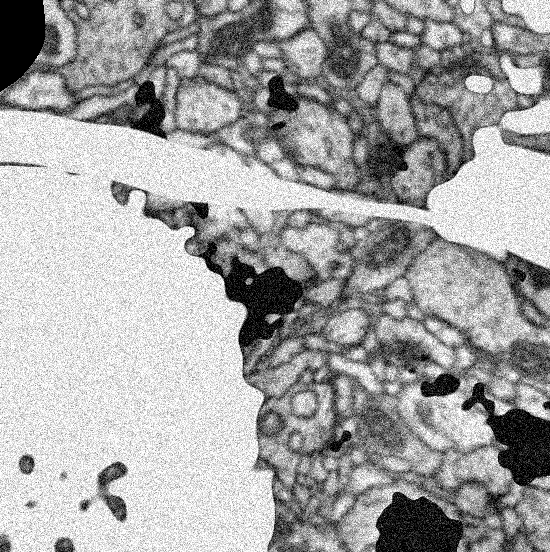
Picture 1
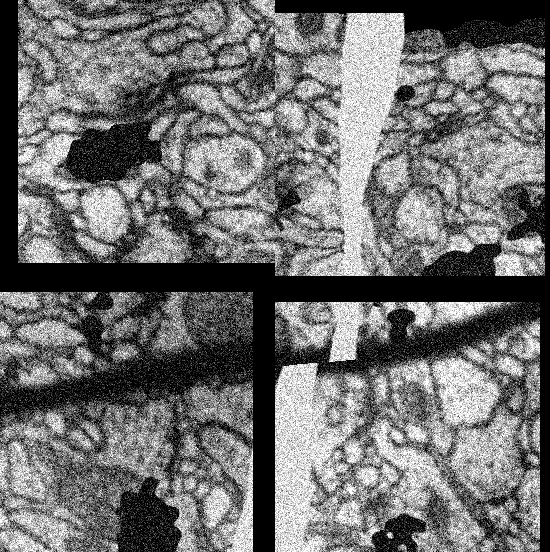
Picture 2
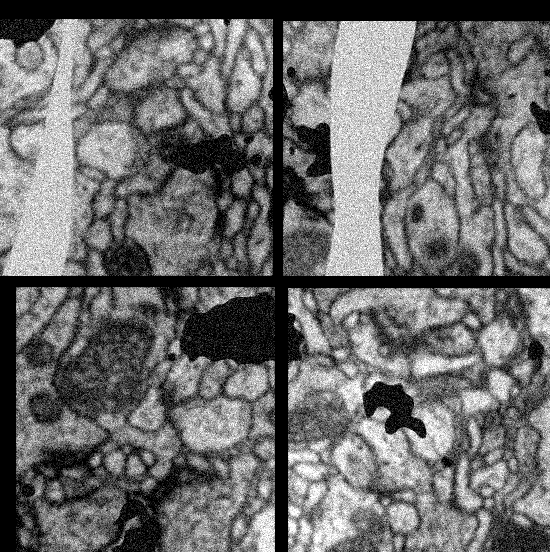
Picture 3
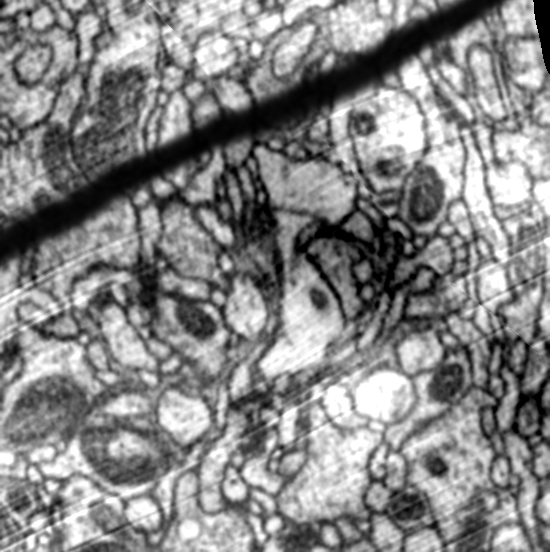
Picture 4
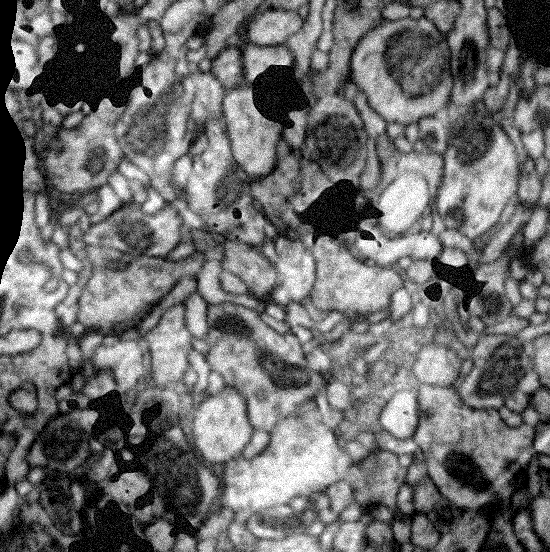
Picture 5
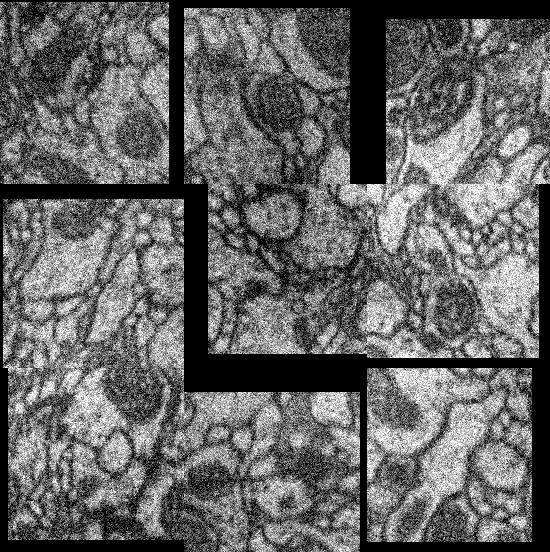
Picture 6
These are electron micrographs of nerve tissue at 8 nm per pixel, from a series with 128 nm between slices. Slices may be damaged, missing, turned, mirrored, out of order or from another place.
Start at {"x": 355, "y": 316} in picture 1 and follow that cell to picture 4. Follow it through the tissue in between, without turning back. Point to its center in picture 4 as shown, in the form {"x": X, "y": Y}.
{"x": 246, "y": 312}

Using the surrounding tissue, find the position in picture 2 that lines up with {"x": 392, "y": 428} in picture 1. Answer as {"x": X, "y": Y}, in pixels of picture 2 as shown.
{"x": 426, "y": 402}

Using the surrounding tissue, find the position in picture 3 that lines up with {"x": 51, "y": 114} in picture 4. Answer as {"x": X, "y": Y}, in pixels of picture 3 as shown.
{"x": 31, "y": 342}

